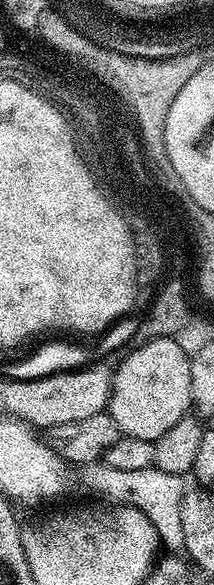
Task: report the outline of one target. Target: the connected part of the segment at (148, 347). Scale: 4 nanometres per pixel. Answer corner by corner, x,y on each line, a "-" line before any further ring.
173,337
140,343
128,351
133,350
121,361
120,368
115,368
112,378
110,414
114,417
121,435
155,441
162,438
166,429
171,429
177,421
182,421
182,417
193,410
190,393
190,355
187,350
184,352
180,341
179,338

